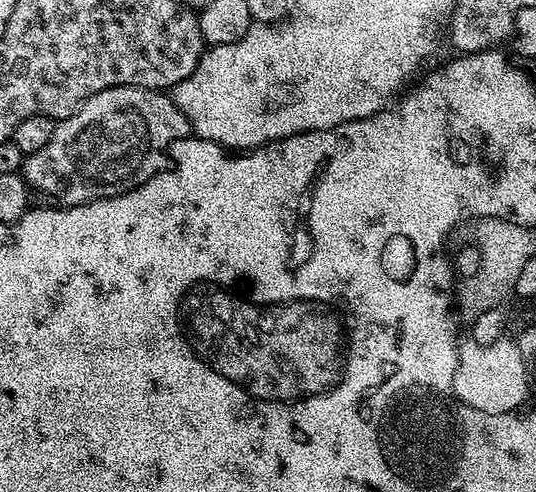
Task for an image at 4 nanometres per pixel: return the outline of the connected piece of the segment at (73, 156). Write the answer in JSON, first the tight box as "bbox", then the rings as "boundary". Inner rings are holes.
{"bbox":[23,88,191,206],"boundary":[[[108,88],[87,98],[66,120],[58,120],[51,142],[25,158],[23,175],[30,189],[54,196],[61,206],[90,204],[108,196],[121,196],[147,182],[167,164],[167,153],[177,140],[184,140],[191,129],[187,118],[175,106],[172,95],[151,88]]]}

